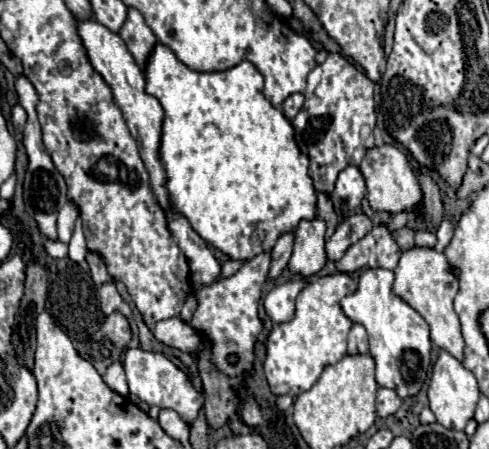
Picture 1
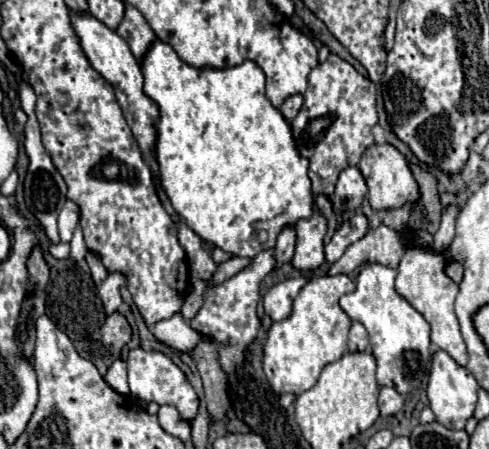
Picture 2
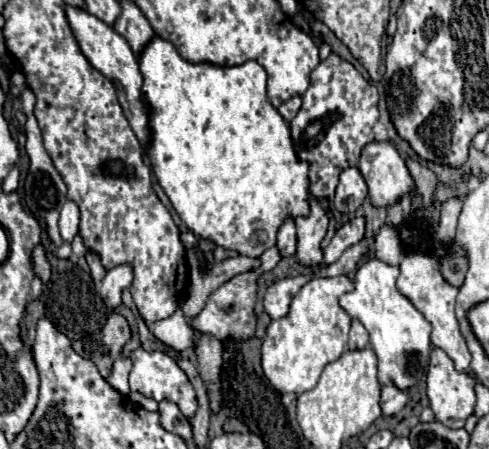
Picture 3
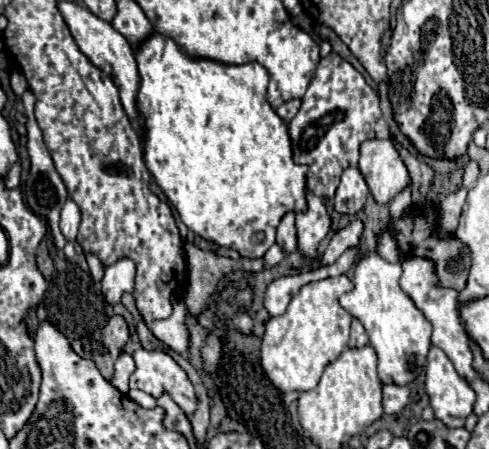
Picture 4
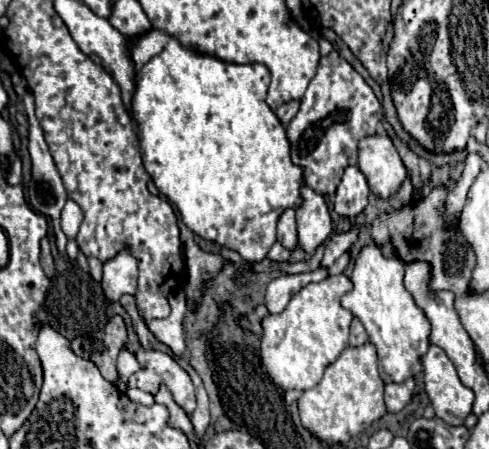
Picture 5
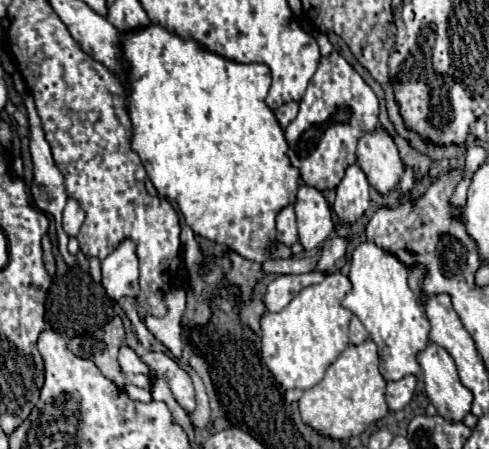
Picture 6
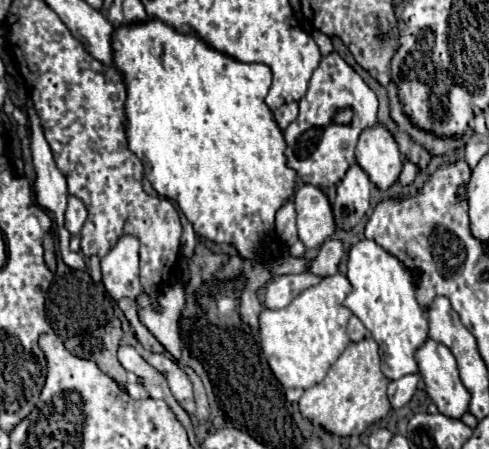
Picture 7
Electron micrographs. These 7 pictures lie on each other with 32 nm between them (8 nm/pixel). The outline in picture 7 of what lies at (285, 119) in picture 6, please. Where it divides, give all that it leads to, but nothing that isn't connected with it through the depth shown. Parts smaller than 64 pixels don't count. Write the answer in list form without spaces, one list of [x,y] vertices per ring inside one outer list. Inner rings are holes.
[[[290,102],[290,104],[284,104],[278,110],[274,110],[274,118],[282,130],[286,130],[286,126],[292,120],[296,120],[296,116],[298,116],[298,102]]]

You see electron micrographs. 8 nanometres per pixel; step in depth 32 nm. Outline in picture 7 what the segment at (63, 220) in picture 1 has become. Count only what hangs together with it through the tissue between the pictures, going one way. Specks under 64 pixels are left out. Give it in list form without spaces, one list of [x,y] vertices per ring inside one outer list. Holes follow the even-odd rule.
[[[70,196],[64,218],[66,218],[66,228],[68,228],[68,232],[70,232],[70,234],[78,234],[80,228],[82,228],[82,224],[84,224],[84,220],[86,220],[86,208],[84,208],[84,204],[82,204],[78,198]]]

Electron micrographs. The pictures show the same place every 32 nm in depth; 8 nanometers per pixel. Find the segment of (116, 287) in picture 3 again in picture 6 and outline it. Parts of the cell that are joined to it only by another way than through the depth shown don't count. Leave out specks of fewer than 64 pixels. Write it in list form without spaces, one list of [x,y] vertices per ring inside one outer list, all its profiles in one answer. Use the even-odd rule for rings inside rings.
[[[124,240],[102,262],[102,286],[112,300],[120,300],[122,296],[136,296],[140,292],[136,244],[132,240]]]

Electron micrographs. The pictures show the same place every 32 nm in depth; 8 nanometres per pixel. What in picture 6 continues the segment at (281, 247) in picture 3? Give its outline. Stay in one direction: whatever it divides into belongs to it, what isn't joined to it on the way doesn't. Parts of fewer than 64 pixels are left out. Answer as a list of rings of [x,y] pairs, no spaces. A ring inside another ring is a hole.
[[[286,206],[280,210],[276,218],[276,228],[278,228],[278,242],[284,246],[292,246],[298,242],[298,232],[296,232],[296,216],[294,216],[294,206]]]

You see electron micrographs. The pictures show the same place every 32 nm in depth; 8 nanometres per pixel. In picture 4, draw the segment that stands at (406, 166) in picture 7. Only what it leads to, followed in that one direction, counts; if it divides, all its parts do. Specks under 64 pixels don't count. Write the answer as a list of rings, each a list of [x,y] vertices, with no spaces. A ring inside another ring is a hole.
[[[407,186],[402,192],[398,193],[389,203],[389,218],[398,219],[408,212],[412,206],[411,187]]]

